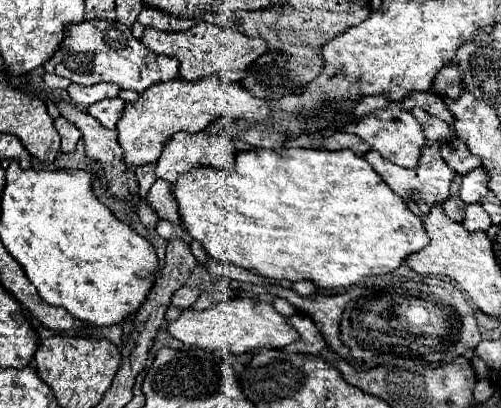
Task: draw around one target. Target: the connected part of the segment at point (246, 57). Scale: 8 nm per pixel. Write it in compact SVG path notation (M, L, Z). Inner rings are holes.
M197 21L187 31L153 31L153 27L145 27L141 43L153 53L163 53L179 59L179 77L185 81L197 81L209 75L219 75L229 81L241 81L243 71L267 51L267 43L259 37L247 37L237 31L221 29L217 25Z

